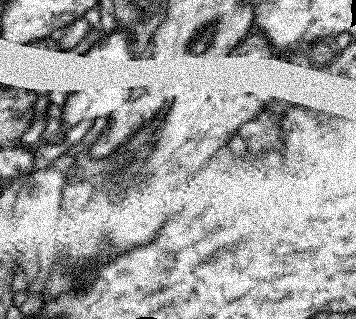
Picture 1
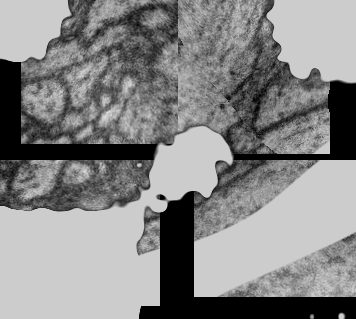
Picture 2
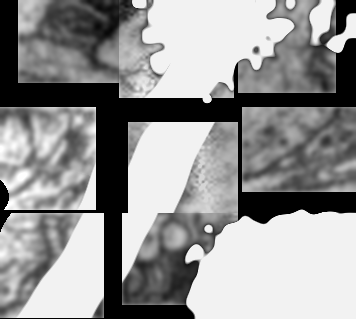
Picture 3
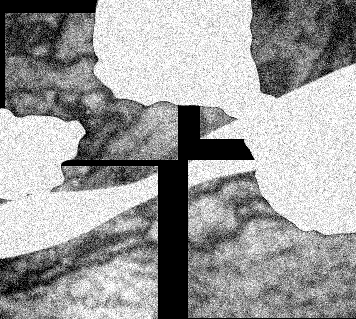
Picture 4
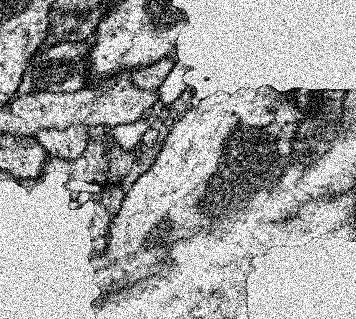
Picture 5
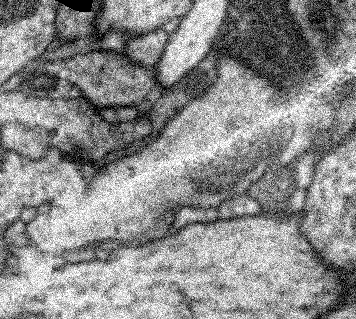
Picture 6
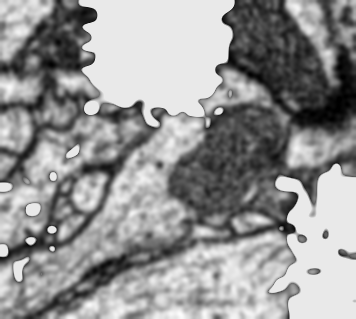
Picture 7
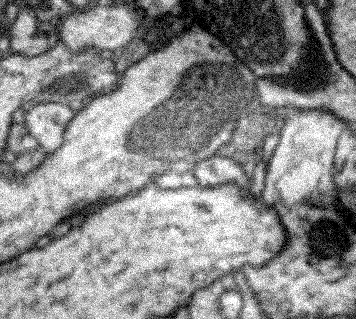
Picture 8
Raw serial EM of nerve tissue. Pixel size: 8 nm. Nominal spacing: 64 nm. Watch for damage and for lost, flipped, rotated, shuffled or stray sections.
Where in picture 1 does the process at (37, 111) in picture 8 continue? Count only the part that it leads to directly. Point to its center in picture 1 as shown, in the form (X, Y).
(39, 203)

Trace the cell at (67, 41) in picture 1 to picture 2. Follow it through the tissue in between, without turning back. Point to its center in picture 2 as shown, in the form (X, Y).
(158, 18)

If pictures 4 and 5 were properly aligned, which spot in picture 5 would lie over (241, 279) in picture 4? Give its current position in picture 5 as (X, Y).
(231, 268)

